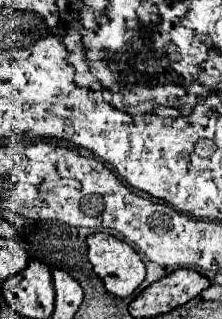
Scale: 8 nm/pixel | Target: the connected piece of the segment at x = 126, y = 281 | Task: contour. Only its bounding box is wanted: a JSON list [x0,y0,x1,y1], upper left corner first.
[87,232,145,298]

